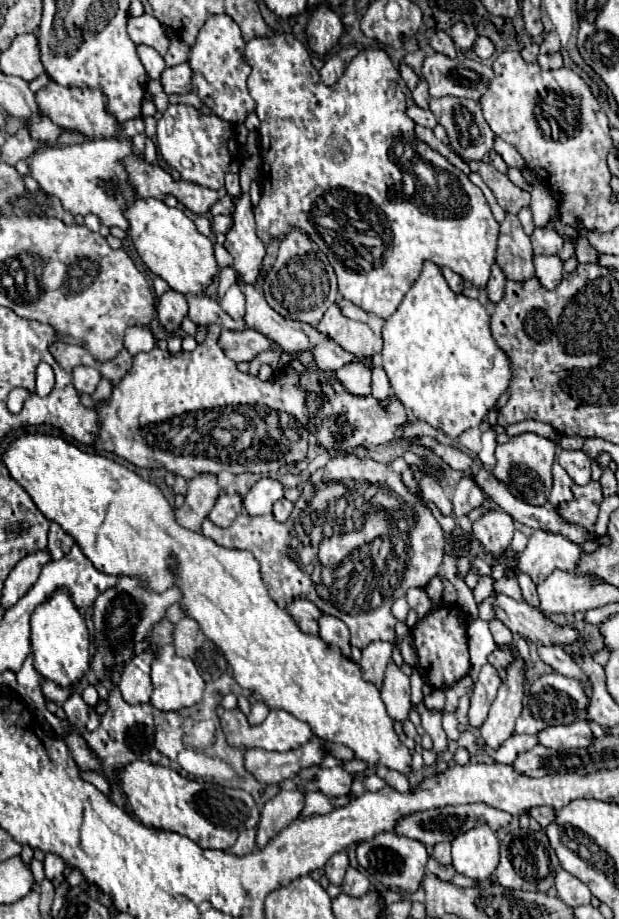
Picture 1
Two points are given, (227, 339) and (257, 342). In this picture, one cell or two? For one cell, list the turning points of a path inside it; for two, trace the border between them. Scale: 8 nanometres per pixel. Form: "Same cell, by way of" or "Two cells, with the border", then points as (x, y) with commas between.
Same cell, by way of (257, 338)

